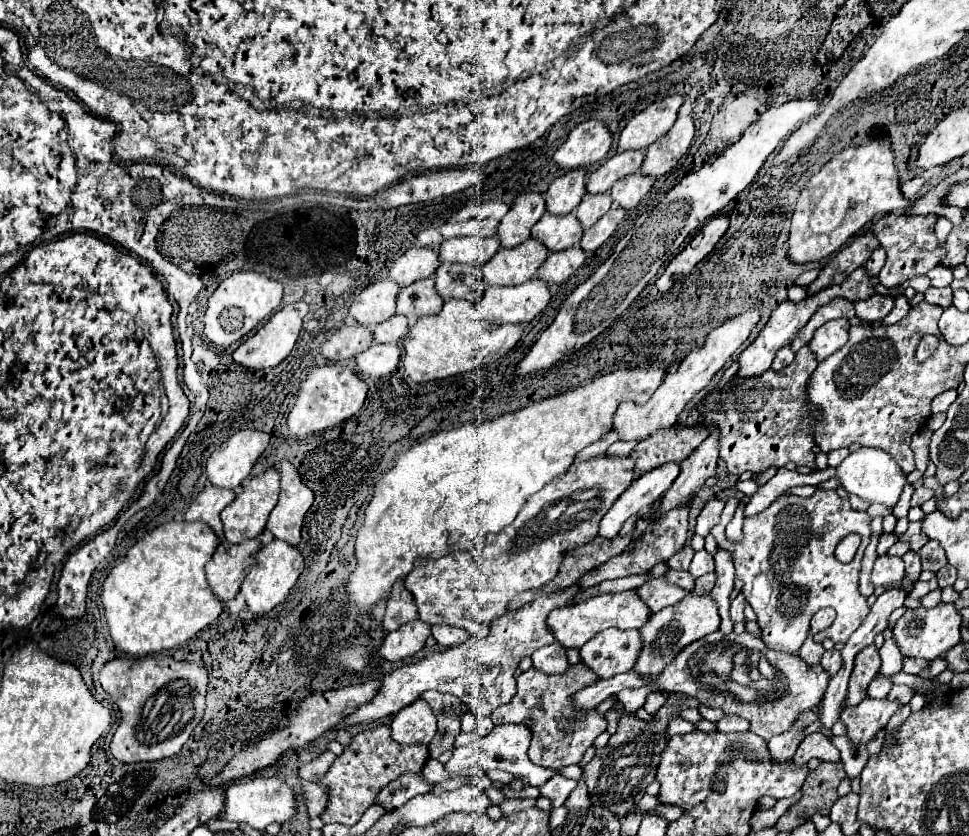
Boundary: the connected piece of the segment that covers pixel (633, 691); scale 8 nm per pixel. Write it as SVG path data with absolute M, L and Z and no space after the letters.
M654 682L644 684L644 686L640 686L640 688L626 688L626 690L618 692L616 698L624 704L624 712L626 712L626 714L636 714L636 710L638 710L640 706L644 706L646 696L648 696L652 690L654 690Z

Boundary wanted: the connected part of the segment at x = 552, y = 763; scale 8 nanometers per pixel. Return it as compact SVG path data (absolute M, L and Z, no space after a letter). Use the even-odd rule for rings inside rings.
M582 662L572 666L568 674L558 674L558 676L548 676L536 668L530 668L528 672L522 672L518 676L516 698L512 698L510 704L498 706L490 714L490 718L494 724L526 722L532 728L532 744L530 744L528 756L534 764L544 768L554 768L554 770L570 764L580 764L586 748L590 748L594 738L606 730L606 720L602 714L596 714L594 710L573 711L570 698L574 690L580 690L580 686L590 686L596 680L598 676ZM536 706L544 706L544 710L536 710ZM530 714L532 714L532 720L530 720Z

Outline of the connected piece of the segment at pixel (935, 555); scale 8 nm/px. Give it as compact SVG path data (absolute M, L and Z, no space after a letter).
M930 540L926 546L922 546L922 550L918 554L922 558L922 570L938 572L942 566L948 564L946 554L944 554L944 548L936 540Z

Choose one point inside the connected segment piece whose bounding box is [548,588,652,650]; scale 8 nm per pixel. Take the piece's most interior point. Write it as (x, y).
(573, 626)

